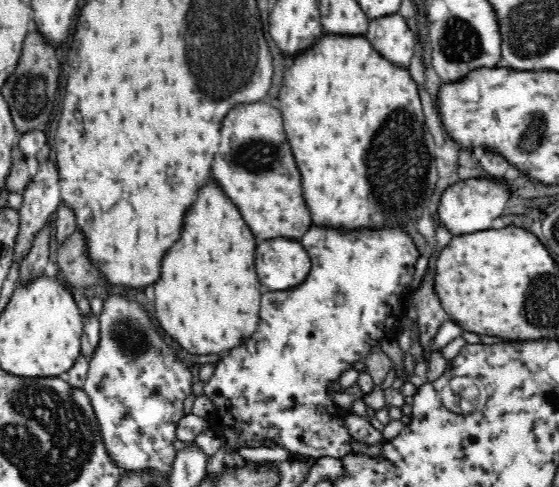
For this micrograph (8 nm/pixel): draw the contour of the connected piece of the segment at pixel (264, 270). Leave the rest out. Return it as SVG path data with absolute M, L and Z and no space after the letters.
M272 239L256 245L256 273L268 291L290 290L310 271L310 257L298 241Z

